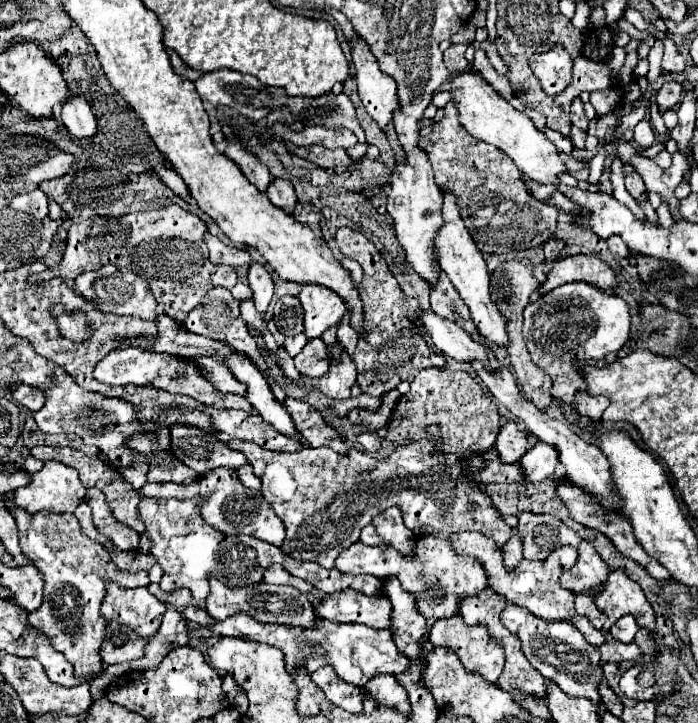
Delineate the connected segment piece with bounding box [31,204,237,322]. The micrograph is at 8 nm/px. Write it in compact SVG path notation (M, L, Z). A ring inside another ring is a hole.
M177 204L151 212L125 214L121 218L97 218L79 224L73 222L67 232L69 236L63 260L45 270L41 278L31 278L31 282L77 278L79 274L99 270L105 264L131 268L133 274L147 280L153 296L165 306L165 314L183 322L189 310L199 304L205 290L211 286L233 288L237 284L237 272L231 266L219 266L209 260L209 250L205 244L207 232L207 224L197 214L187 212Z

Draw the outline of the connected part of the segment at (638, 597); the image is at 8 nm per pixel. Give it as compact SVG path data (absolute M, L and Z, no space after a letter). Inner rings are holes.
M611 570L607 582L595 592L595 604L609 616L613 624L623 614L633 614L639 626L653 626L653 608L647 602L641 586L627 578L623 570Z

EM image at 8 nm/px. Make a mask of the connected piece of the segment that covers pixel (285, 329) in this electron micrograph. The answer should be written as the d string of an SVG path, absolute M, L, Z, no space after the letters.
M283 296L277 300L273 324L283 336L297 336L303 332L303 308L297 296Z

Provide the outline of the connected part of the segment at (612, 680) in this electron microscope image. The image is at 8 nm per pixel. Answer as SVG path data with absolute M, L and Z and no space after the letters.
M609 662L609 664L603 666L603 676L605 676L609 688L611 688L615 694L619 694L619 686L617 686L619 678L621 678L623 672L625 672L627 668L631 668L631 666L633 666L631 662L623 662L623 664L621 664L621 662Z

